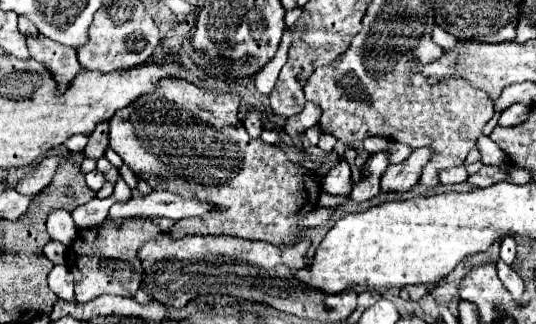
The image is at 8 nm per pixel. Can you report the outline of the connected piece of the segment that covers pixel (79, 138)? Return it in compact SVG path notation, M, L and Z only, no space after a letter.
M76 134L76 136L68 138L64 146L66 146L68 150L78 150L78 152L82 152L86 144L88 144L88 136L86 136L86 134Z

